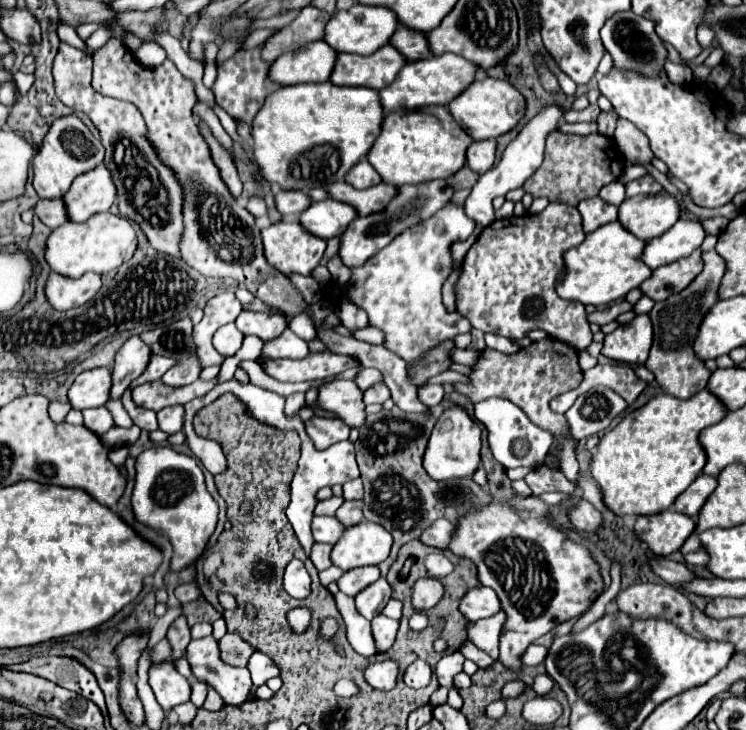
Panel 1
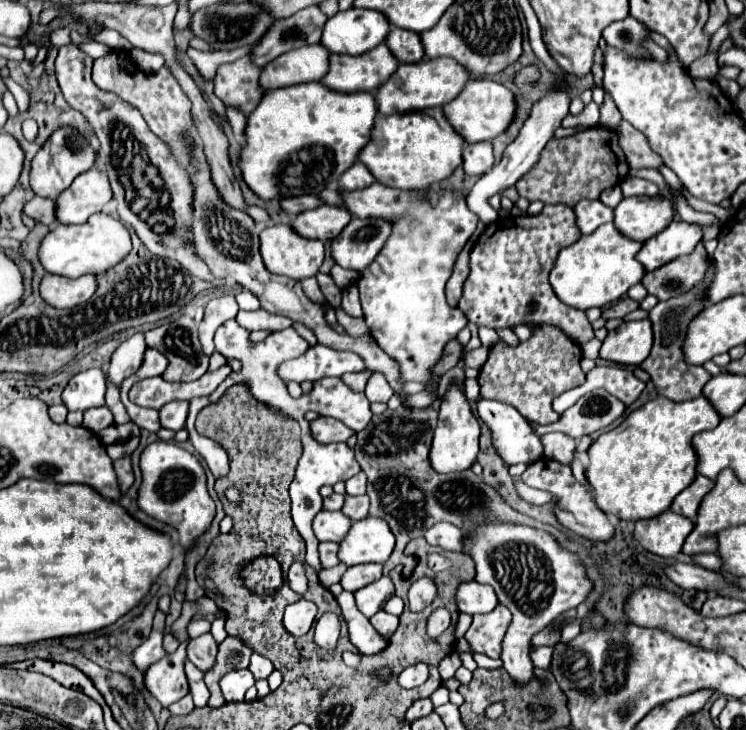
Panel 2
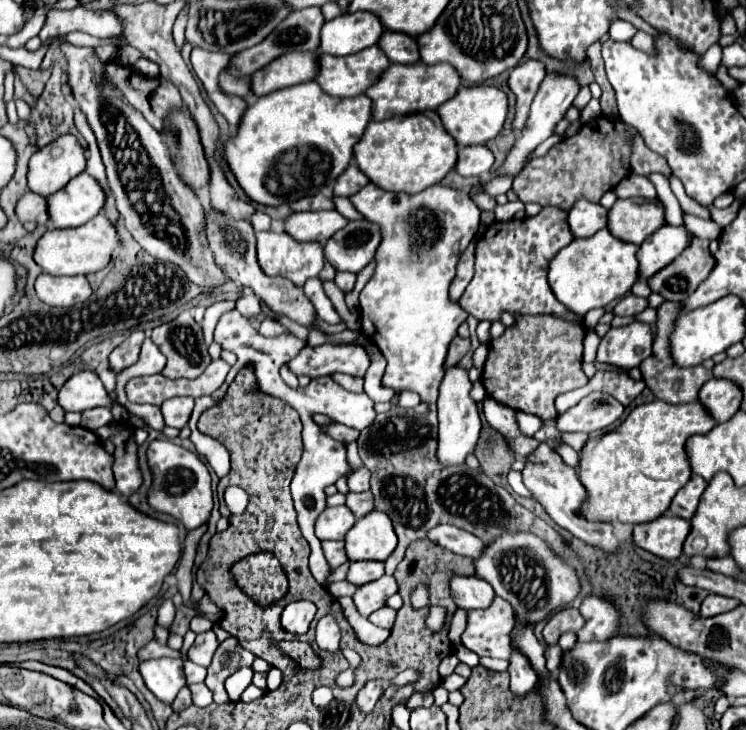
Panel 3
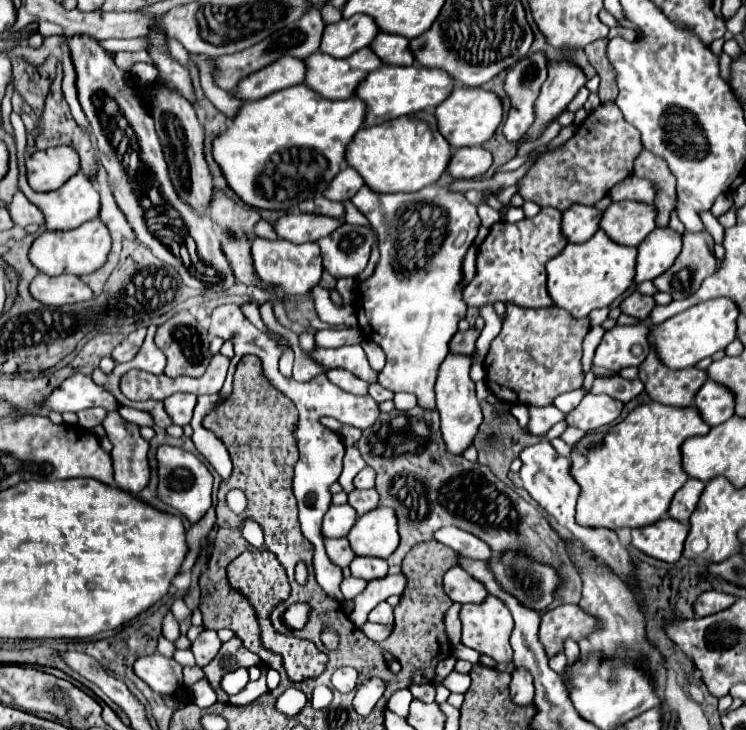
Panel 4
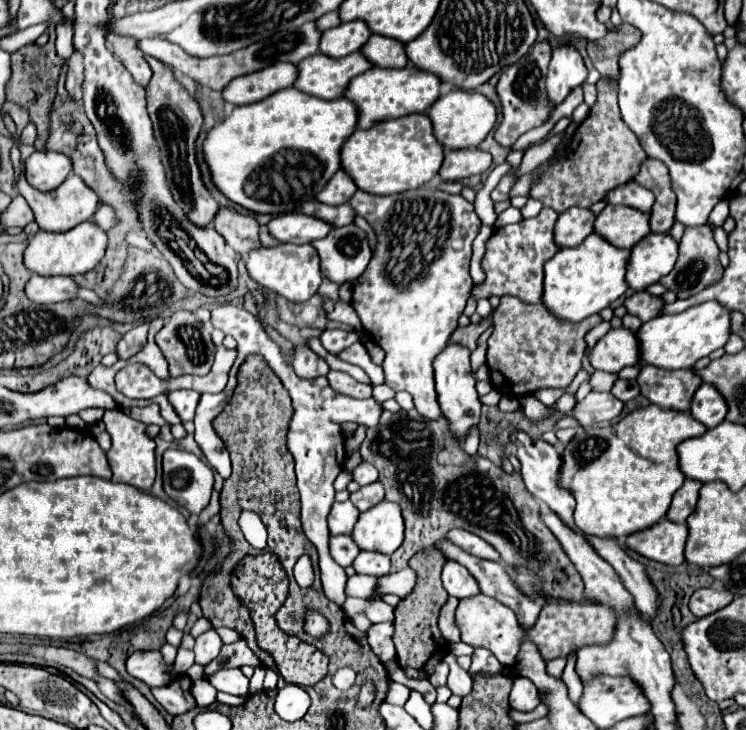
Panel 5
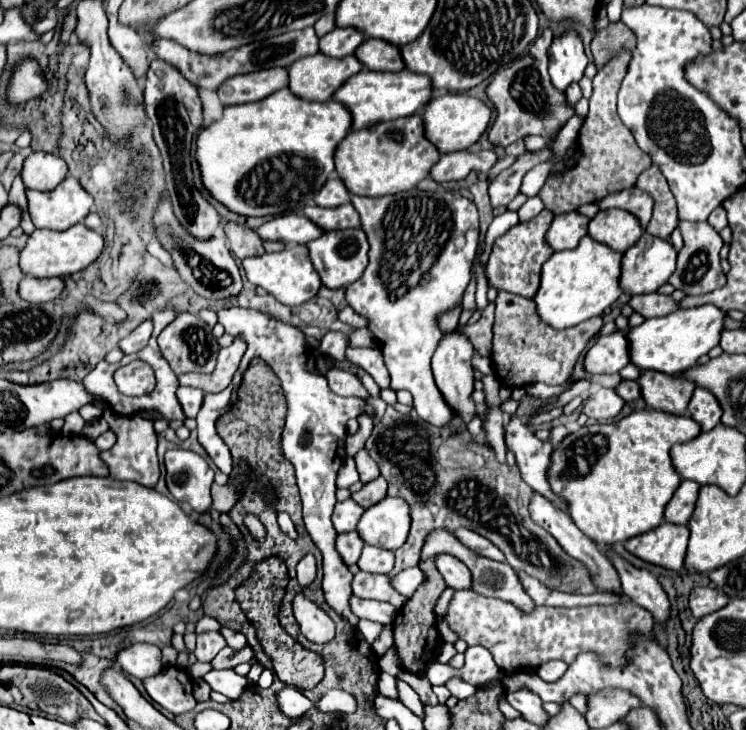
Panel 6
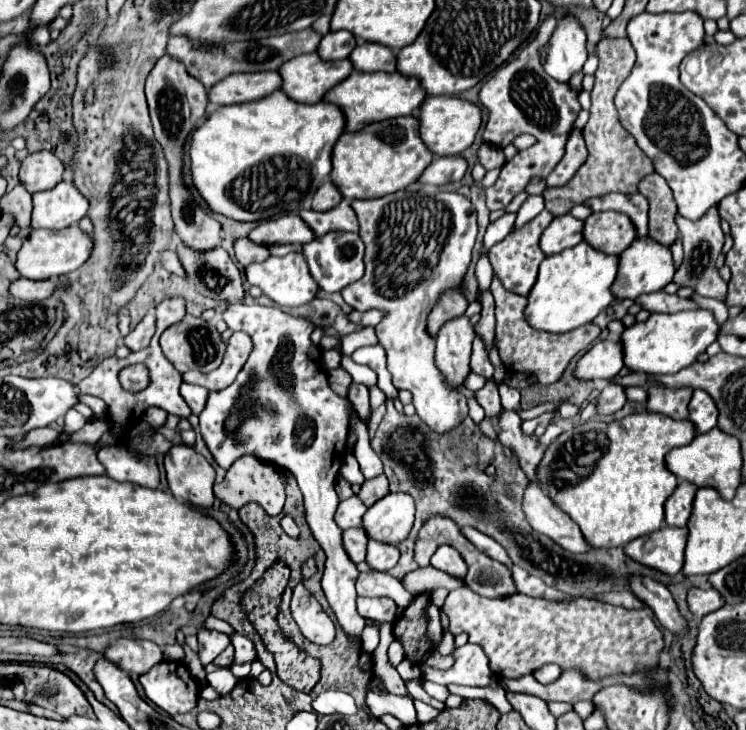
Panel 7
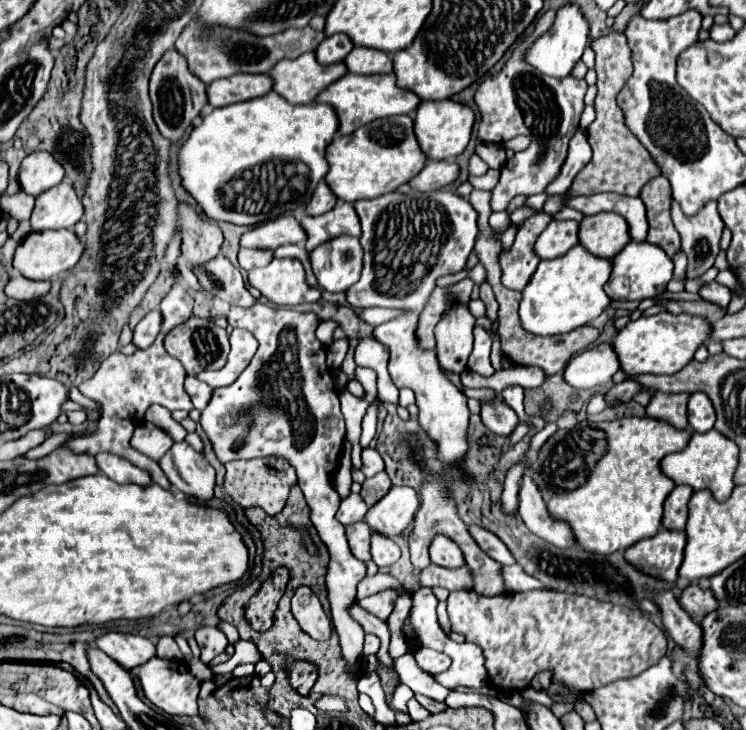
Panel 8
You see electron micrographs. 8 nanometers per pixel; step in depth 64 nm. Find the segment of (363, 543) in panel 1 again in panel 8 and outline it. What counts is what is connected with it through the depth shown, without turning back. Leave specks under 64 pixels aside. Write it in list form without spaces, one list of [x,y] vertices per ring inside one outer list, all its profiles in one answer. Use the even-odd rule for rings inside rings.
[[[394,486],[382,500],[378,500],[370,512],[366,512],[364,522],[370,524],[372,532],[382,536],[400,536],[418,510],[420,502],[412,488],[408,486]]]

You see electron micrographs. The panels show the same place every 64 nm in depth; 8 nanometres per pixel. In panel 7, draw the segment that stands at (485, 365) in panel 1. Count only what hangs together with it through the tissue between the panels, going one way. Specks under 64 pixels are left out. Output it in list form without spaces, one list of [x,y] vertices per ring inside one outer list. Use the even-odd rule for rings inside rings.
[[[498,278],[492,280],[492,296],[496,300],[496,348],[506,372],[536,376],[538,382],[544,386],[560,380],[570,360],[580,350],[588,348],[600,334],[600,328],[596,324],[584,324],[584,328],[574,328],[572,332],[564,334],[536,332],[524,320],[524,304],[528,302],[526,296],[504,290]]]

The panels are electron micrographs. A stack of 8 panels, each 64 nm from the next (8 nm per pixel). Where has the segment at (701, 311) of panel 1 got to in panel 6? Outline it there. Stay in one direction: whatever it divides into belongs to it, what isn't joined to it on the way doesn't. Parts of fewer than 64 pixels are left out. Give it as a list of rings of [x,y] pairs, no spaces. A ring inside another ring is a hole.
[[[642,372],[638,384],[648,408],[658,408],[670,414],[684,414],[696,388],[696,384],[684,378],[682,372],[674,376],[664,376],[662,372]]]

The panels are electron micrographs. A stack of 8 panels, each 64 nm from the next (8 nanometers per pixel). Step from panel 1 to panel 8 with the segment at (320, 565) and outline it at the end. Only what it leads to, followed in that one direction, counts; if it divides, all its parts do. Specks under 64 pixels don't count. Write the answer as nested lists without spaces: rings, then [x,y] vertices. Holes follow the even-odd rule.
[[[356,522],[352,526],[346,526],[346,538],[350,544],[350,552],[366,562],[370,560],[370,528],[366,522]]]

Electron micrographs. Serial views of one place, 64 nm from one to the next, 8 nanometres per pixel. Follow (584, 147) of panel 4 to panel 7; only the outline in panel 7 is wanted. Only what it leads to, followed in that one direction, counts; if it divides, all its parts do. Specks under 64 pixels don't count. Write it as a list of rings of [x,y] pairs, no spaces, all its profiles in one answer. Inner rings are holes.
[[[602,38],[596,46],[596,54],[600,58],[600,66],[594,74],[594,88],[592,88],[592,108],[590,118],[586,126],[582,128],[584,142],[588,148],[586,162],[578,168],[574,178],[560,188],[546,188],[542,192],[546,210],[554,216],[568,214],[572,206],[582,204],[590,198],[598,198],[610,192],[622,192],[622,194],[634,194],[638,192],[638,182],[648,174],[654,172],[652,160],[644,156],[644,152],[638,148],[634,136],[620,124],[618,112],[614,106],[614,96],[620,88],[620,84],[628,78],[628,72],[632,70],[632,64],[636,60],[636,52],[632,52],[632,44],[628,44],[628,38]]]

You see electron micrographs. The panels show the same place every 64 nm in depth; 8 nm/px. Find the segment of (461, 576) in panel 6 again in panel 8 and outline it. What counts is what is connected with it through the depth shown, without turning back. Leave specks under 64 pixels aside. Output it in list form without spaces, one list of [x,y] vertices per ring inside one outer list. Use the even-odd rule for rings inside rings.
[[[436,536],[436,540],[432,540],[430,560],[432,560],[432,564],[444,566],[444,568],[464,566],[464,556],[462,556],[460,548],[446,536]]]

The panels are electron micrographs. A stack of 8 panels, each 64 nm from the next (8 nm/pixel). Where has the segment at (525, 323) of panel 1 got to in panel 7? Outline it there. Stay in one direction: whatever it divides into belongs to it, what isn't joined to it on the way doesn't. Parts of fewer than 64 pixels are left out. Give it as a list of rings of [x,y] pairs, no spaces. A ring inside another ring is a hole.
[[[542,210],[534,220],[530,220],[528,224],[524,224],[518,230],[512,230],[502,242],[498,242],[498,244],[494,244],[490,248],[488,256],[490,256],[490,264],[492,264],[494,276],[504,284],[506,290],[510,290],[514,294],[528,296],[528,292],[532,290],[532,284],[536,284],[538,266],[546,258],[544,252],[540,252],[540,236],[548,228],[548,224],[552,222],[552,218],[554,218],[552,214],[548,214],[546,210]]]

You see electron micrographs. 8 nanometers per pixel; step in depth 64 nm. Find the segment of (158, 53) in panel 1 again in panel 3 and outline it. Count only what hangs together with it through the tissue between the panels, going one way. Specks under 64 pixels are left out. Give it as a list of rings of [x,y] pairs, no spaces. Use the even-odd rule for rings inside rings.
[[[146,57],[141,58],[135,65],[134,68],[140,72],[140,74],[144,74],[144,76],[150,76],[150,78],[154,78],[154,76],[158,76],[158,72],[160,72],[160,68],[158,65]]]

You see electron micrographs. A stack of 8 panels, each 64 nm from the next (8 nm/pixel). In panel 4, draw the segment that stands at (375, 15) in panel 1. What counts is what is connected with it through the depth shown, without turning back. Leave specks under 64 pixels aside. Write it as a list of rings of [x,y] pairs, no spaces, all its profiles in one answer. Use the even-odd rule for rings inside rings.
[[[354,14],[352,18],[342,18],[324,28],[320,50],[334,58],[346,58],[360,48],[370,46],[378,34],[376,22],[366,14]]]

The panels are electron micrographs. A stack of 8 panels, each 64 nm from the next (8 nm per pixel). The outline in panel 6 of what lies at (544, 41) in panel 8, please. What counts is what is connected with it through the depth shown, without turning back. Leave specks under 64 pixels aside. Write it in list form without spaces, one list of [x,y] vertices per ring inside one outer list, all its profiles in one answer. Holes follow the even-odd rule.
[[[570,30],[562,38],[552,42],[548,72],[556,90],[564,92],[572,82],[580,82],[586,66],[588,58],[584,54],[582,40],[576,36],[576,32]]]

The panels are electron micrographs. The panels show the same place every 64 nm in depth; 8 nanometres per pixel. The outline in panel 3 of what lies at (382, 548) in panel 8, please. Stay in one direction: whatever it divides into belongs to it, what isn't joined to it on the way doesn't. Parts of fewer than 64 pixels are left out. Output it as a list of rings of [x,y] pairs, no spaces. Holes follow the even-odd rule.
[[[352,562],[346,574],[346,580],[354,586],[362,586],[362,584],[378,580],[382,574],[384,574],[382,562]]]

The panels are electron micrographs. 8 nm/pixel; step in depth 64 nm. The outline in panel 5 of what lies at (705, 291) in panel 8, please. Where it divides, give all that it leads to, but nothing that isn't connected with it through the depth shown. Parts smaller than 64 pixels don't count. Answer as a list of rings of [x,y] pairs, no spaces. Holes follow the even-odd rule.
[[[704,224],[704,226],[696,226],[696,228],[686,228],[684,236],[680,240],[680,256],[676,266],[672,268],[672,272],[668,276],[664,276],[664,280],[660,282],[662,286],[666,286],[668,290],[672,290],[678,298],[688,298],[692,294],[698,294],[700,290],[704,290],[706,286],[710,286],[712,282],[718,282],[724,268],[718,262],[718,246],[714,242],[712,230]]]

